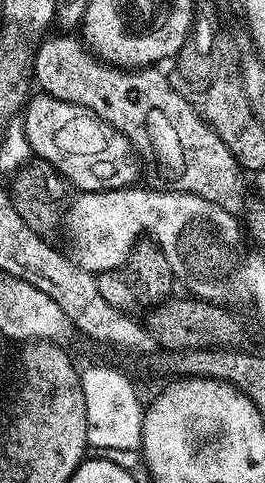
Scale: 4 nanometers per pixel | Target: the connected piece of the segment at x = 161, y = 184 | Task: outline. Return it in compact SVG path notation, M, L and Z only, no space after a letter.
M58 35L62 37L54 37L43 40L39 44L37 53L34 54L34 75L33 80L36 82L37 88L43 93L52 95L56 99L61 101L71 101L76 103L80 107L88 107L96 115L100 115L100 119L107 121L113 129L120 131L123 135L130 140L130 145L134 148L135 154L150 168L150 177L157 188L167 193L191 193L192 195L200 195L200 199L208 199L208 203L216 203L220 207L224 207L224 211L235 215L242 215L246 212L248 204L248 198L246 198L246 178L247 174L244 172L241 165L238 164L238 160L233 157L232 151L227 148L223 148L220 144L220 139L216 135L216 131L212 129L208 124L203 121L201 115L197 112L193 105L185 100L177 92L175 86L172 84L171 78L166 77L161 73L161 68L158 67L143 67L136 70L119 69L115 66L105 64L98 60L89 49L86 48L85 44L77 36L74 35Z

